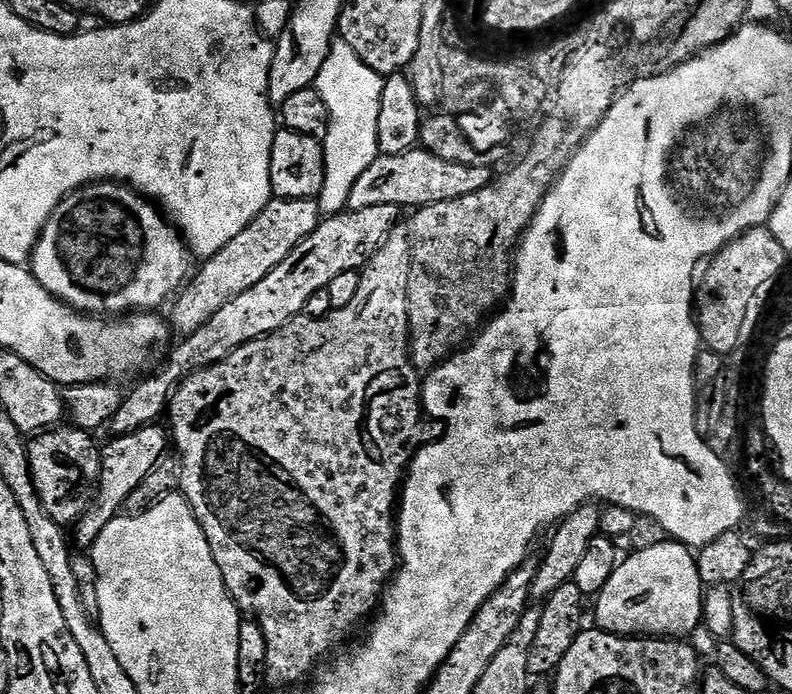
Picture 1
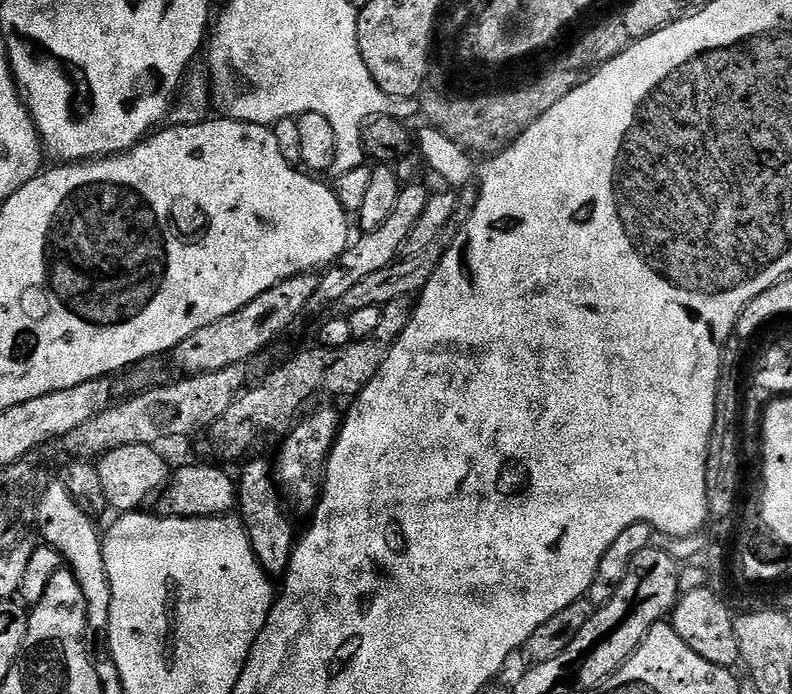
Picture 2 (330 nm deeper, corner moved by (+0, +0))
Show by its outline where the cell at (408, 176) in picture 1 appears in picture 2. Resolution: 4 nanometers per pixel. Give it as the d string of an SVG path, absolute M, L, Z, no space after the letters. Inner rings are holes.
M305 274L286 278L286 282L278 282L278 286L266 290L266 294L258 294L258 298L254 298L254 302L242 306L242 310L238 310L234 314L226 314L226 318L218 318L218 322L210 322L210 326L202 326L202 330L194 330L194 334L190 334L190 338L186 338L177 348L172 349L170 359L181 368L181 373L184 374L226 370L226 366L248 364L251 356L256 356L263 348L270 347L303 312L306 312L310 298L316 289L316 281L315 275Z

